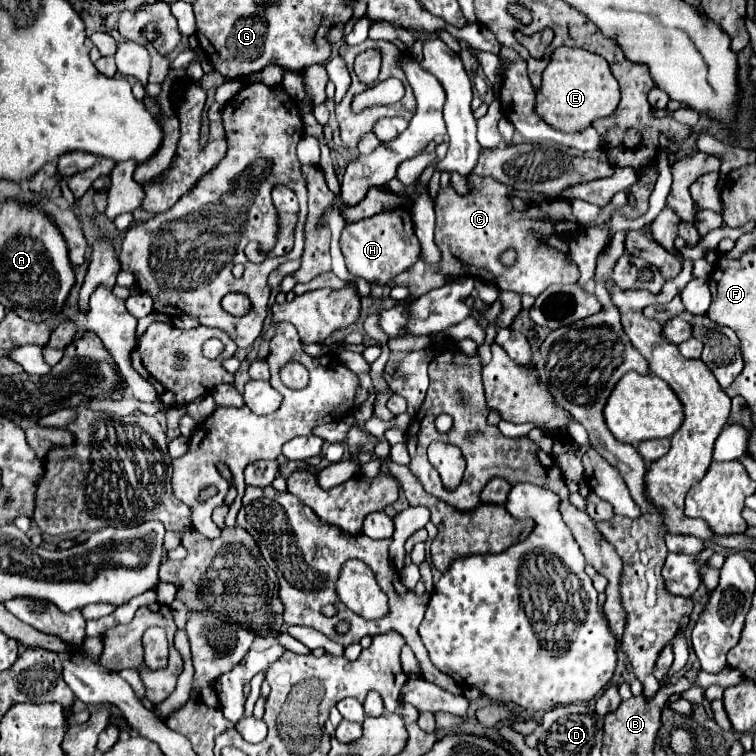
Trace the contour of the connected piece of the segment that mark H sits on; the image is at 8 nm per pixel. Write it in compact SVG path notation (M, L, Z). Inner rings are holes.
M397 208L345 226L341 232L341 252L351 274L375 284L387 284L393 276L419 260L419 240L415 240L411 214L405 208Z

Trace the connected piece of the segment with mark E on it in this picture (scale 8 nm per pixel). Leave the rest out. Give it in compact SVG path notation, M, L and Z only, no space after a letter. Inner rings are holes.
M557 48L551 56L547 70L543 72L541 90L537 94L537 114L559 128L561 132L581 132L591 126L593 120L609 116L619 104L619 84L613 78L605 58L585 52L581 48Z

